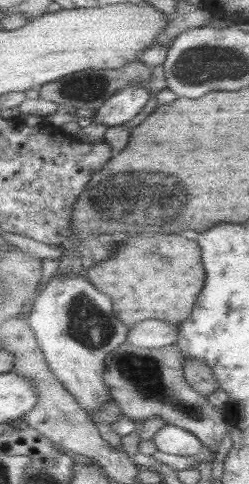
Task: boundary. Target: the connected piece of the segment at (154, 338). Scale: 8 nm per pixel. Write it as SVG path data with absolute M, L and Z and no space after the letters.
M143 320L128 329L124 343L137 348L158 349L174 344L179 334L178 324L167 324L162 320Z

